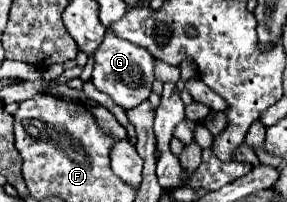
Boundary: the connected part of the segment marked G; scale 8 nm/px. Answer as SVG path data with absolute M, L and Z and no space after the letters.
M107 28L103 44L95 52L95 70L91 82L97 86L97 90L109 94L121 108L135 108L151 94L151 84L155 80L153 62L155 58L145 48L139 48L127 40L119 40L119 36Z

